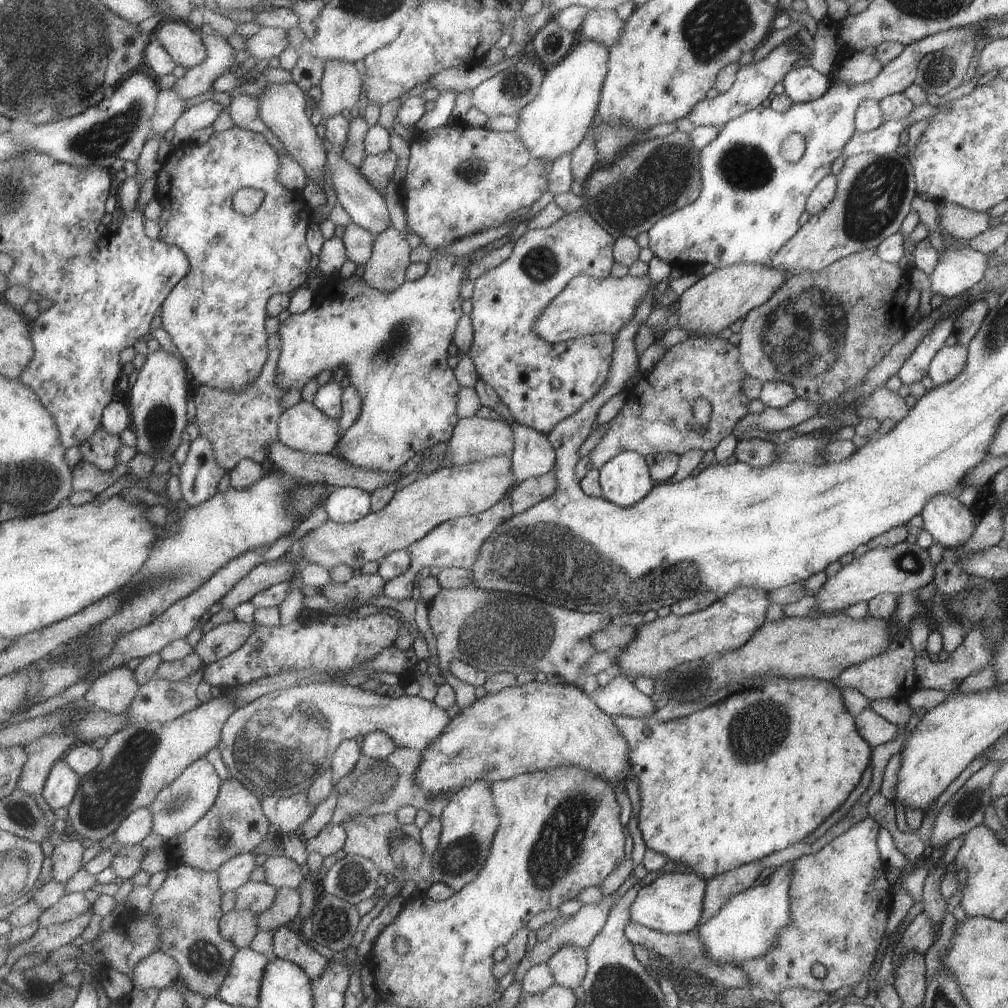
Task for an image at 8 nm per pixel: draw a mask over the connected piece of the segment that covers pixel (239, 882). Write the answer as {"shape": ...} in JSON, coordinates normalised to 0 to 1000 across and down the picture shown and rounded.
{"shape":[[[242,846],[230,851],[230,853],[218,860],[218,879],[223,887],[228,884],[235,884],[250,873],[250,867],[252,867],[252,863],[256,859],[254,851],[256,851],[254,847]]]}

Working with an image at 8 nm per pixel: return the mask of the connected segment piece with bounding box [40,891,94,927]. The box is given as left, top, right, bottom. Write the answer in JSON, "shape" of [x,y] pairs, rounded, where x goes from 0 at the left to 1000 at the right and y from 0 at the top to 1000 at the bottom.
{"shape":[[[84,885],[69,886],[58,897],[44,904],[40,913],[41,920],[59,918],[65,914],[73,913],[79,908],[85,908],[92,902],[93,897],[87,893]]]}

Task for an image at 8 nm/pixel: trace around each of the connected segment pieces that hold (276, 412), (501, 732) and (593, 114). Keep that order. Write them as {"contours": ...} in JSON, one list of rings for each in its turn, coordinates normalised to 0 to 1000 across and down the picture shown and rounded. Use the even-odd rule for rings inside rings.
{"contours":[[[[278,330],[270,332],[268,353],[259,373],[240,389],[240,393],[225,392],[222,386],[208,382],[194,384],[194,403],[196,410],[193,417],[198,421],[198,431],[212,439],[217,457],[231,467],[242,455],[249,454],[266,461],[267,442],[278,438],[278,420],[284,405],[281,395],[285,388],[276,383],[277,359],[281,352],[281,335]]],[[[530,675],[500,684],[493,688],[483,688],[457,705],[436,732],[420,745],[421,754],[412,772],[415,780],[433,791],[446,789],[473,774],[485,774],[487,777],[506,774],[516,769],[545,765],[562,759],[571,759],[593,767],[611,782],[616,773],[621,774],[623,761],[627,762],[621,731],[614,725],[606,710],[579,688],[576,679],[548,679]]],[[[576,37],[570,49],[545,71],[539,90],[519,109],[512,129],[533,156],[553,160],[579,141],[583,128],[593,116],[604,60],[605,50],[600,44]]]]}

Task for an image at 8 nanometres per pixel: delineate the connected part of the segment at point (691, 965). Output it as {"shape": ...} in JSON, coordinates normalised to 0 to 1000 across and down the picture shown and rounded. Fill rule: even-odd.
{"shape":[[[623,916],[619,922],[620,930],[627,937],[635,937],[641,940],[646,948],[654,948],[663,955],[680,961],[681,963],[696,966],[698,970],[703,971],[713,980],[734,980],[741,977],[742,969],[730,957],[726,955],[717,955],[710,952],[701,945],[700,938],[694,931],[693,921],[688,921],[682,926],[660,926],[655,925],[633,916]]]}

